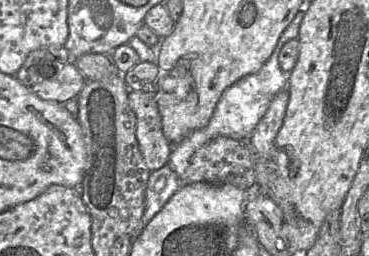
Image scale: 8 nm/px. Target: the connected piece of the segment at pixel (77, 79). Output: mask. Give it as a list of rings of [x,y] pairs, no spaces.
[[[69,62],[55,76],[43,79],[31,90],[42,100],[63,104],[77,98],[85,83],[86,79],[75,62]]]

